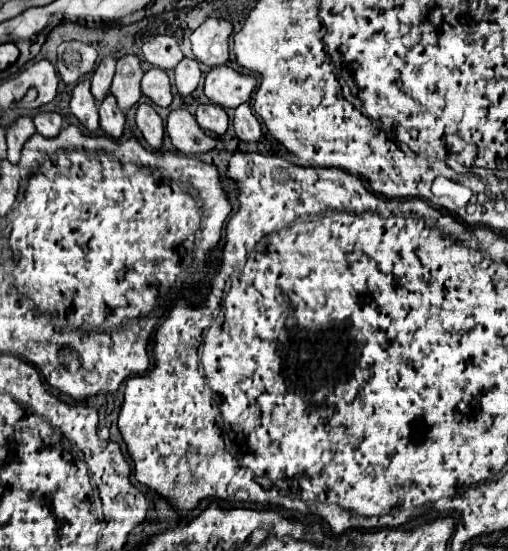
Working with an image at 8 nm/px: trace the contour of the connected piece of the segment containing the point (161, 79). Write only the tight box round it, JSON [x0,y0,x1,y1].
[141,68,173,108]

